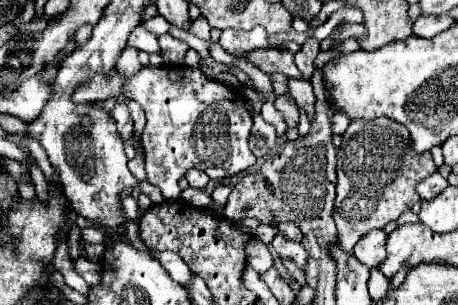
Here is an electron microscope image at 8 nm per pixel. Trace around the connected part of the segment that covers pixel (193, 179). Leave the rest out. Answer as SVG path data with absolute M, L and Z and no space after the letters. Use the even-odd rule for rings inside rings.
M190 169L190 171L186 173L186 179L188 179L190 187L198 187L198 189L206 187L208 181L210 181L210 177L204 175L204 171L200 171L200 169Z

